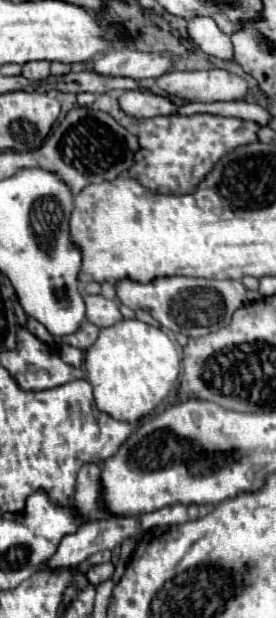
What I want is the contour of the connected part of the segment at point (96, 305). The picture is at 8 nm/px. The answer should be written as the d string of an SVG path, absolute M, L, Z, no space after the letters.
M83 295L85 299L85 317L97 327L111 327L121 321L121 313L117 309L117 301L105 299L103 295Z

